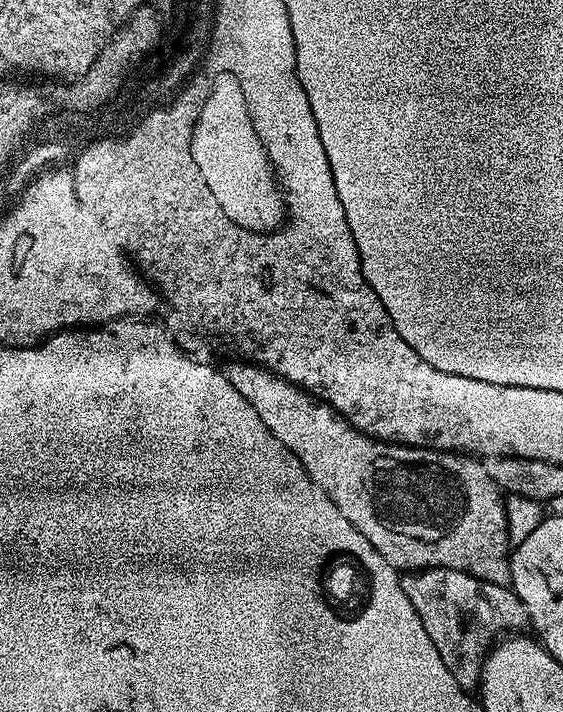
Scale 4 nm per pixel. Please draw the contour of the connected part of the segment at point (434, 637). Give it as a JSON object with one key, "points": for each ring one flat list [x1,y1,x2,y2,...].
{"points":[[421,568,409,576,412,577,401,579,400,588,406,594,408,604,414,606,418,618,422,618,422,626,426,626,426,634,430,634,430,642,436,647,438,654,442,654,442,662,446,662,446,666,454,674,458,686,472,690,479,685,480,671,484,668,486,653,493,641,497,639,495,636,503,628,508,628,508,636,500,636,498,643,509,650,515,649,515,644,516,647,523,649,534,639,530,614,526,614,526,606,522,606,522,602,511,587,470,578,466,574,453,570,441,572,437,568]]}

